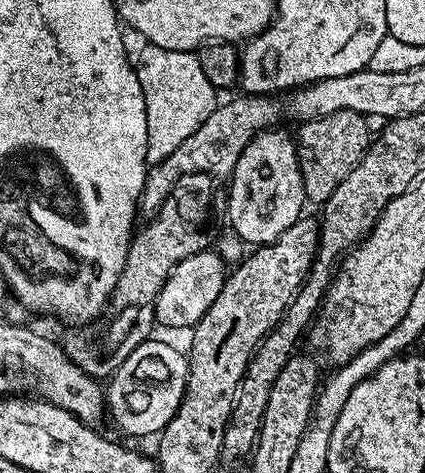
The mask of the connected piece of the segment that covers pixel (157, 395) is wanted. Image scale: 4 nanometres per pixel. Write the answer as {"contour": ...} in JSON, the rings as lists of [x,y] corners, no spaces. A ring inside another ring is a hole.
{"contour":[[[151,339],[140,343],[140,347],[136,347],[136,351],[132,351],[132,355],[128,355],[128,359],[124,359],[121,367],[109,378],[110,389],[108,385],[105,390],[109,420],[114,420],[130,437],[146,437],[149,433],[161,433],[180,407],[180,399],[186,390],[187,364],[187,354],[183,350],[181,353],[176,346],[169,345],[166,341]]]}

